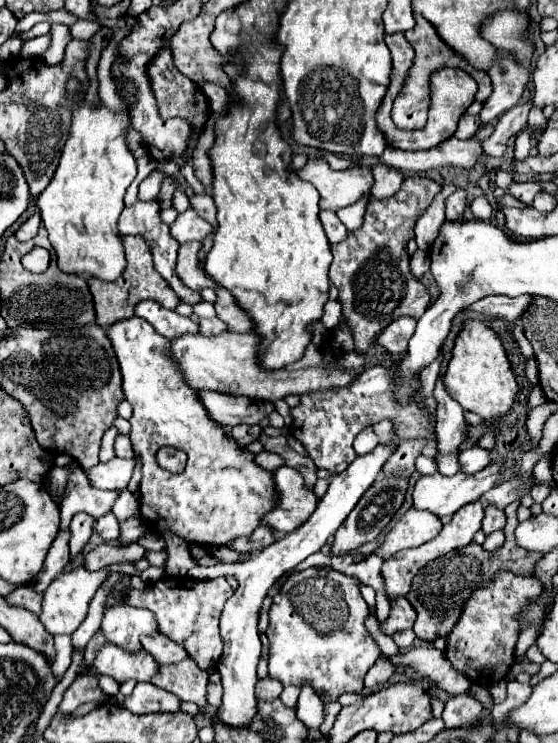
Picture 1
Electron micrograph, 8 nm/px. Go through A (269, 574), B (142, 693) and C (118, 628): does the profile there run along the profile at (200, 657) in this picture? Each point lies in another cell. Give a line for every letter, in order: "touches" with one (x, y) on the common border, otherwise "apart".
A: touches (204, 579)
B: apart
C: touches (147, 610)

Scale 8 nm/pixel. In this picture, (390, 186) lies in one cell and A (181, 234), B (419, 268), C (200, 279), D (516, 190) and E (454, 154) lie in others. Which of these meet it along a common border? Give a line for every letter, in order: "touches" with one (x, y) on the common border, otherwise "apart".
A: apart
B: apart
C: apart
D: apart
E: touches (392, 167)

